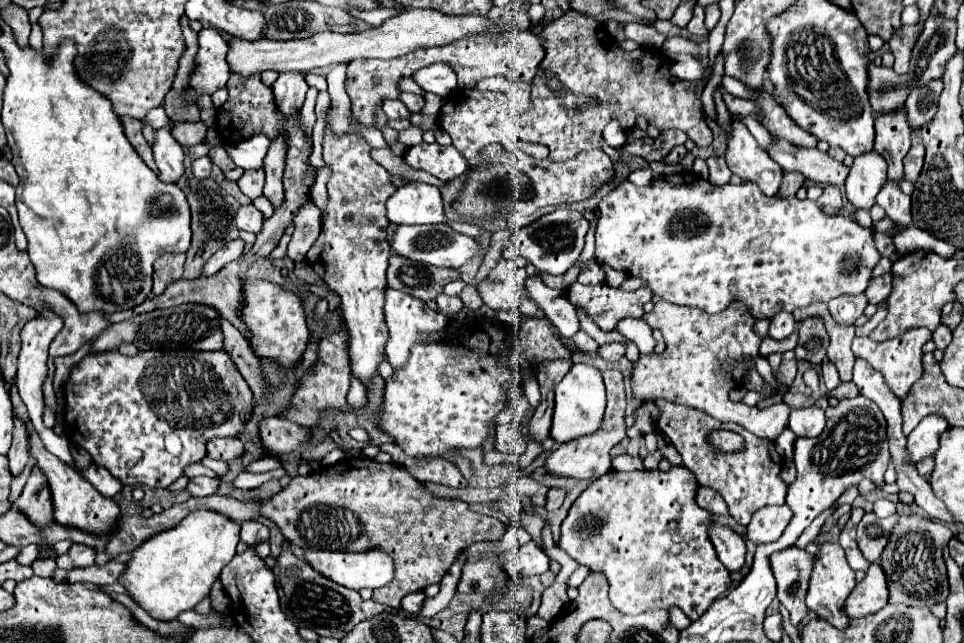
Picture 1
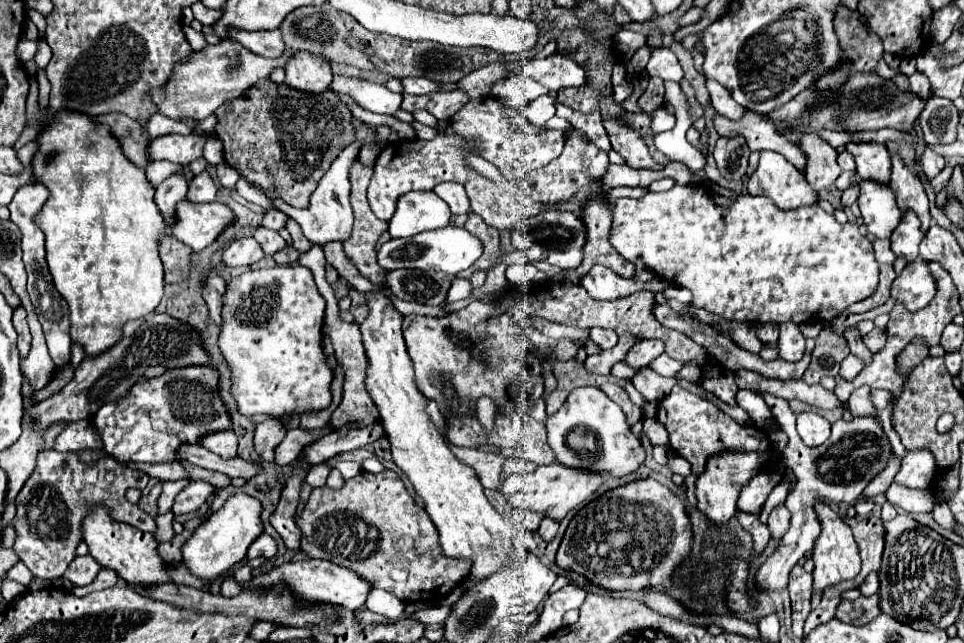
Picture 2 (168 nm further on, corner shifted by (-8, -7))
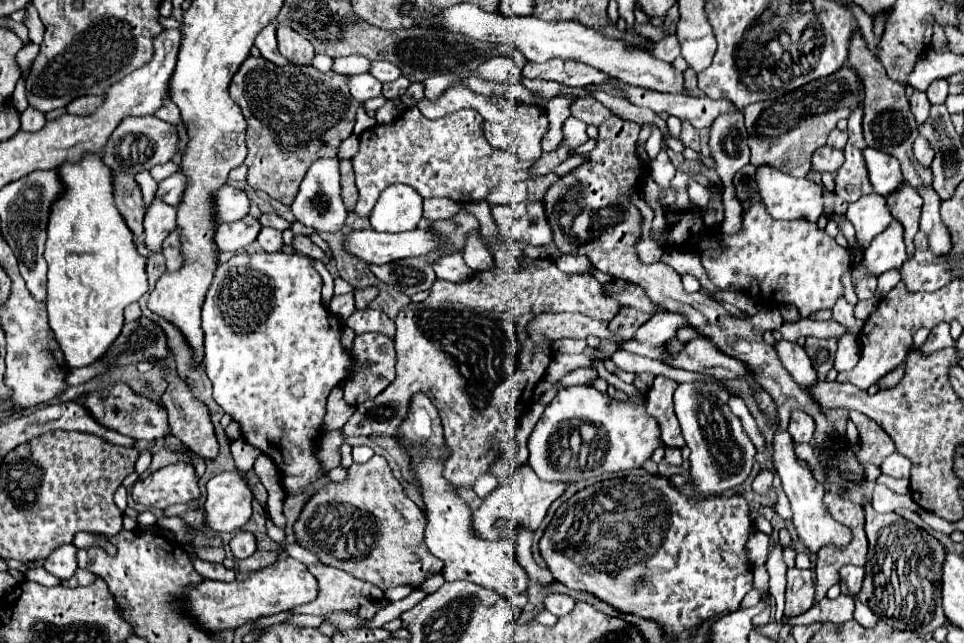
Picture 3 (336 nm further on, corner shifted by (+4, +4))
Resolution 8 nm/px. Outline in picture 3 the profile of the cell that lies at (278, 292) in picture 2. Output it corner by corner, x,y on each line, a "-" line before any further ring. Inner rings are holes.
257,252
249,254
245,264
239,264
237,254
217,266
203,304
205,372
213,382
213,398
239,424
243,440
273,460
287,496
301,494
307,484
325,476
317,458
317,442
327,396
357,370
355,358
341,346
341,320
323,308
321,288
319,272
313,268
311,258
303,254

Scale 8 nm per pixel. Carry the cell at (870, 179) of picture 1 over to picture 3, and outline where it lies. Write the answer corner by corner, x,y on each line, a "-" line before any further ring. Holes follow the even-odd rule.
869,194
867,198
861,198
855,204
849,204
849,210
845,214
855,230
857,230
857,244
865,250
871,240
881,234
891,222
891,214
887,214
885,198
879,198
879,194

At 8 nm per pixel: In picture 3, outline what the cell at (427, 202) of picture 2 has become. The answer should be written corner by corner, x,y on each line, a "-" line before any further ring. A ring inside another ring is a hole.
393,184
379,196
371,212
371,228
377,232
415,230
423,214
423,198
405,184

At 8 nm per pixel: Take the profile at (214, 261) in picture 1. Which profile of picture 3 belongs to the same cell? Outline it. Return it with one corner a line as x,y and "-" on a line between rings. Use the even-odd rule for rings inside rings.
245,216
239,222
219,224
215,242
221,252
237,252
237,250
243,250
245,246
249,246
253,240
257,240
261,228
263,226
257,218

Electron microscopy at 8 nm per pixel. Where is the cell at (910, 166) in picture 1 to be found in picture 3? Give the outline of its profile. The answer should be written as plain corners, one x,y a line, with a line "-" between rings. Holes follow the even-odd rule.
919,136
919,138
915,140
913,150
915,150
917,160
919,160
923,166
931,166
931,162
933,162
933,148
931,148
931,144
927,142
927,138

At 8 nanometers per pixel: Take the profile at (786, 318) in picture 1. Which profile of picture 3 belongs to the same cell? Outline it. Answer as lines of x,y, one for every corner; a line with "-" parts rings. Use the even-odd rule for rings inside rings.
781,340
775,344
775,348
779,350
779,358
783,362
783,366
787,368
787,372
791,374
791,378
801,384
803,388
811,388
817,384
817,372
809,360
809,356
805,354
803,346

